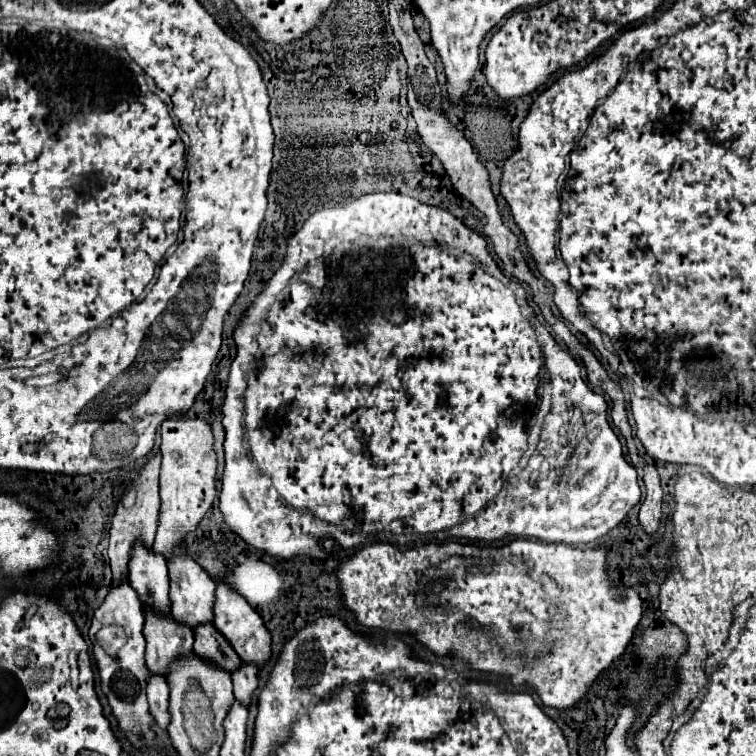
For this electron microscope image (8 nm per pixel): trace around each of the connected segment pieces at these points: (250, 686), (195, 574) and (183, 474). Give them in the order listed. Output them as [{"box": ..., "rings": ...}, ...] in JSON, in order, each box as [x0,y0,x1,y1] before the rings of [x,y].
[{"box":[232,663,258,709],"rings":[[[242,663],[242,667],[232,673],[232,683],[234,683],[234,697],[240,703],[244,703],[244,707],[248,709],[250,701],[252,701],[252,693],[258,687],[258,669],[256,669],[256,665]]]},{"box":[168,547,216,629],"rings":[[[180,547],[176,557],[168,563],[170,571],[170,599],[172,599],[172,617],[176,621],[184,621],[186,627],[194,629],[196,625],[212,623],[212,603],[216,601],[214,591],[216,583],[208,577],[208,573],[186,553],[186,547]]]},{"box":[152,419,216,561],"rings":[[[168,419],[162,423],[162,469],[160,469],[160,515],[158,531],[152,549],[170,561],[184,537],[198,527],[204,513],[210,509],[216,487],[216,453],[212,449],[214,435],[204,419]]]}]

